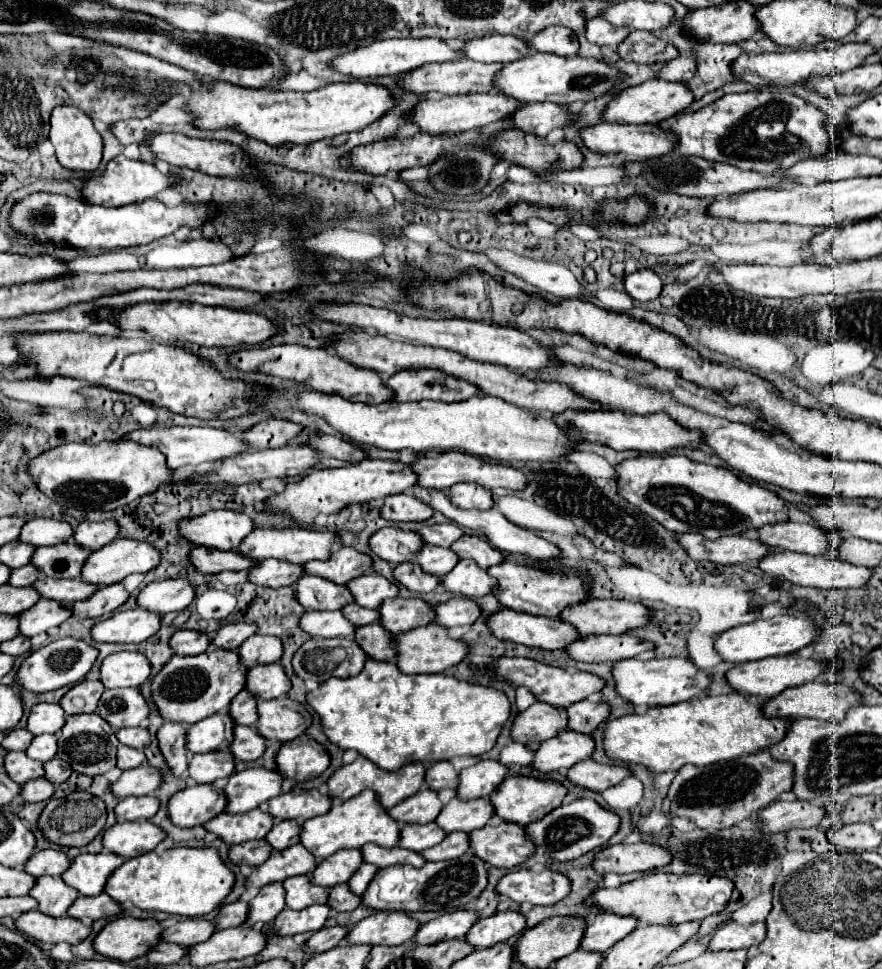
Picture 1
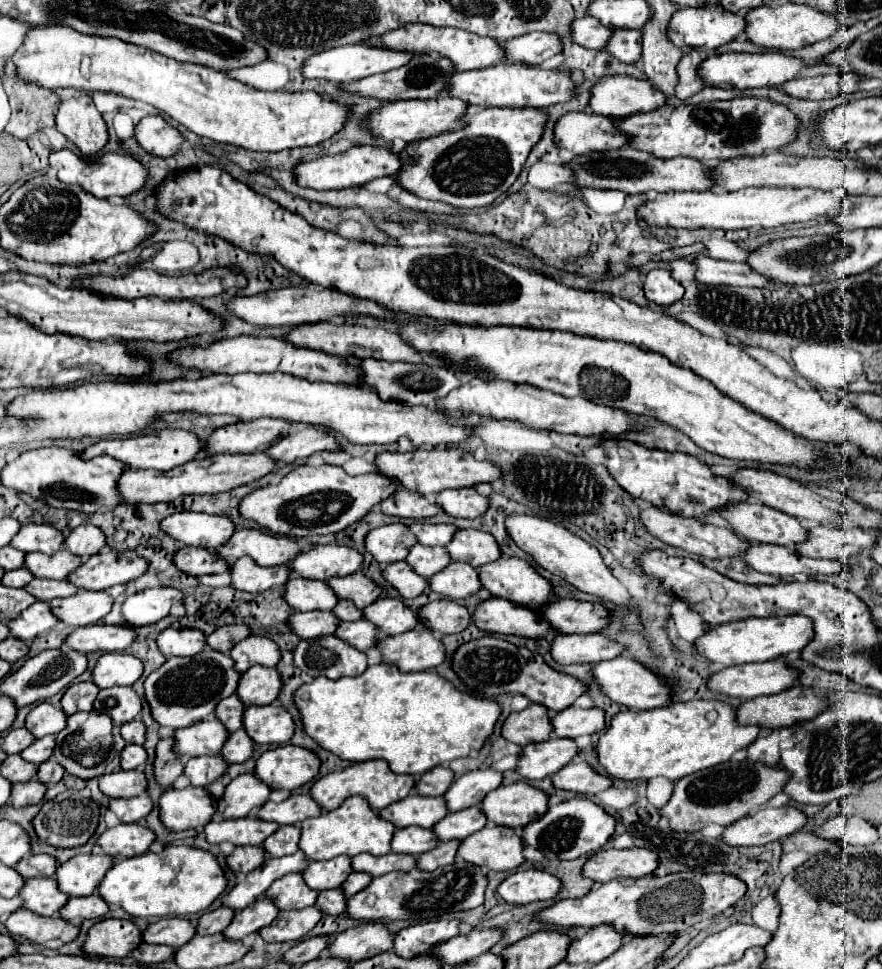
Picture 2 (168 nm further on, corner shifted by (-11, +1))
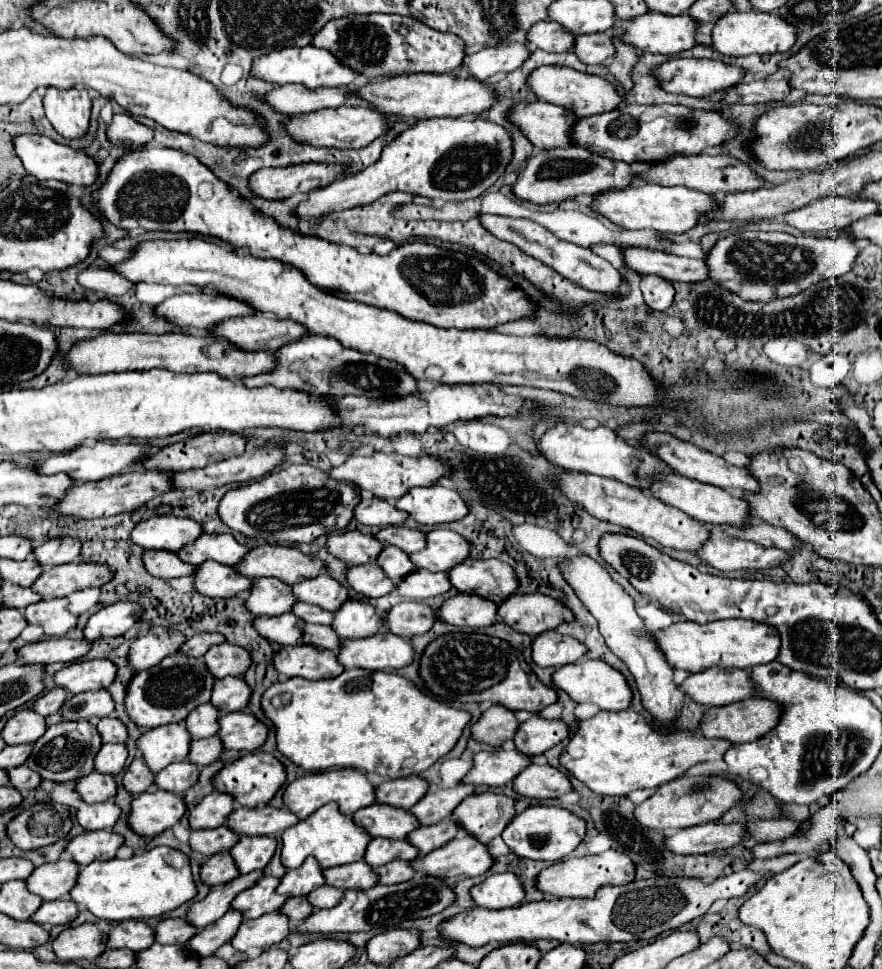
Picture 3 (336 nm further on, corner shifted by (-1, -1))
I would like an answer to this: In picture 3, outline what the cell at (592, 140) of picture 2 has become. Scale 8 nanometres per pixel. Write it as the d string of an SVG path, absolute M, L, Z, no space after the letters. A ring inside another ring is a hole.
M543 100L519 102L509 110L507 118L531 140L537 150L567 146L569 130L573 128L573 120L577 120L577 116L563 106Z

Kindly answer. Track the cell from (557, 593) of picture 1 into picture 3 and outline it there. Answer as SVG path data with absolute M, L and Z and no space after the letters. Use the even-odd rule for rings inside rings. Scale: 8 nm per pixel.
M467 558L461 564L453 566L447 576L451 586L455 586L459 592L477 594L495 604L501 604L517 590L517 578L513 568L497 560Z

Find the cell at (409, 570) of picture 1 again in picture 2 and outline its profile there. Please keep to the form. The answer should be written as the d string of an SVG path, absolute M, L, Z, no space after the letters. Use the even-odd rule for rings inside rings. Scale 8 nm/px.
M407 562L389 564L383 570L383 574L399 590L399 594L403 598L417 598L417 596L421 596L429 588L427 578L419 576L417 572L413 572L413 568Z

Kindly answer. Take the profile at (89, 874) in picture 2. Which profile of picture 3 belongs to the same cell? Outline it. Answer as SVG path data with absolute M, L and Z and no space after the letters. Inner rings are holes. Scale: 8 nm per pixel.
M63 858L37 866L25 880L25 884L31 894L37 894L43 900L59 900L69 894L69 886L73 886L73 882L77 880L77 870L79 866L75 862Z

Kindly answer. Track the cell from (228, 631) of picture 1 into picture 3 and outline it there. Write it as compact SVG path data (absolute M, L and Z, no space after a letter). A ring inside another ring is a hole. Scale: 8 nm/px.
M193 634L191 638L187 638L181 648L179 648L179 654L185 654L185 656L193 656L193 658L203 658L203 654L215 646L215 644L221 644L225 642L225 638L221 638L221 634Z

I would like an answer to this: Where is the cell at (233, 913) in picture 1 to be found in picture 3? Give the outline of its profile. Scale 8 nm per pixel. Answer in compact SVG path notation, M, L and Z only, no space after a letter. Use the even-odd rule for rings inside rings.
M167 918L155 926L155 942L157 944L179 944L183 946L195 932L195 926L183 922L183 918Z

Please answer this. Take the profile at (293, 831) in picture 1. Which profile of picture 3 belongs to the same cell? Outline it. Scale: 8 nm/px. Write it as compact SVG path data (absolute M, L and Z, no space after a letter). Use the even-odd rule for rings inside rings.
M249 836L241 838L229 854L235 860L235 866L241 874L249 874L253 870L263 870L275 852L275 840L269 836Z

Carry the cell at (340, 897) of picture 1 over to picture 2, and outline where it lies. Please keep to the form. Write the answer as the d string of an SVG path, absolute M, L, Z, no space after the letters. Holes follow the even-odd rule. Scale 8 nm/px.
M333 888L333 890L321 892L319 900L317 900L317 908L321 908L325 914L333 914L333 916L343 914L347 910L347 896L345 896L343 888Z

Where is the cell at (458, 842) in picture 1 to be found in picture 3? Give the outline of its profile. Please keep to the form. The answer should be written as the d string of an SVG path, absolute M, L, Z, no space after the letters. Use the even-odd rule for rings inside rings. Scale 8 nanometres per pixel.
M393 860L393 862L385 864L385 866L379 866L375 870L375 874L377 874L377 884L391 886L391 884L401 884L401 882L413 878L415 876L415 870L411 868L409 862Z

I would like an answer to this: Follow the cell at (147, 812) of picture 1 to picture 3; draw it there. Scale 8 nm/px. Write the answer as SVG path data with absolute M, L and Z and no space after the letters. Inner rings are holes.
M101 802L101 804L85 804L75 812L75 820L81 824L83 830L111 830L117 818L121 816L121 808L115 802Z

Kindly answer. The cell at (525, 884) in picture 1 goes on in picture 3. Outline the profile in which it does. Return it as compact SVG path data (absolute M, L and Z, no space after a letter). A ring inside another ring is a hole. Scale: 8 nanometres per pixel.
M513 872L493 874L485 878L481 884L473 886L469 892L475 906L493 908L493 910L517 906L525 896L523 886L519 884L519 878Z

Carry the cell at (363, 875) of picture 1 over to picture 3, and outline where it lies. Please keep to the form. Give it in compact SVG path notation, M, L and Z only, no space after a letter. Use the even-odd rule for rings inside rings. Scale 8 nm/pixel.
M321 886L317 890L313 890L307 900L315 910L323 910L323 908L333 908L339 904L343 892L341 890L331 890L329 886Z

